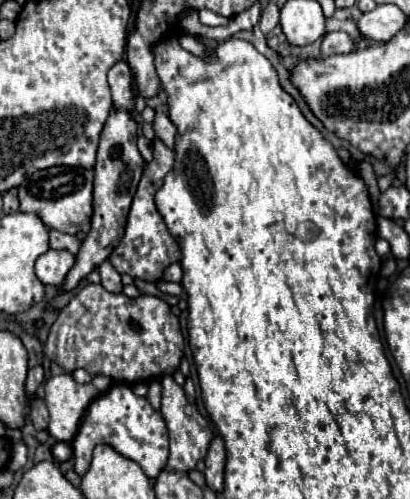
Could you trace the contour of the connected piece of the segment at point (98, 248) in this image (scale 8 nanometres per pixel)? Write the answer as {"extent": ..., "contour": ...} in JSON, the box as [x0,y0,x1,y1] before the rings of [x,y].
{"extent":[61,111,145,289],"contour":[[[111,111],[101,131],[101,143],[99,143],[97,163],[95,163],[95,189],[93,189],[95,203],[93,203],[91,231],[87,233],[87,239],[83,241],[81,251],[77,253],[77,261],[69,271],[61,289],[77,287],[77,283],[87,273],[91,273],[97,265],[101,265],[109,257],[109,253],[123,237],[129,207],[143,173],[143,165],[145,161],[137,149],[137,123],[133,119],[133,111]]]}

